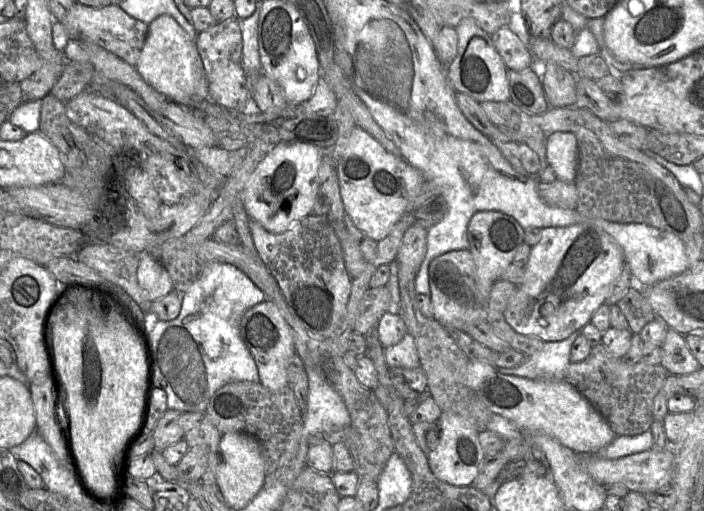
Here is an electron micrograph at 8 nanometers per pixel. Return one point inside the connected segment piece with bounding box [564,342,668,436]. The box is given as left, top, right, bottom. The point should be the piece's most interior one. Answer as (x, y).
(623, 394)

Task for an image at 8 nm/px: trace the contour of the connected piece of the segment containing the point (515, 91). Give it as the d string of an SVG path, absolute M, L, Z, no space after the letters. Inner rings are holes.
M533 67L521 71L508 70L509 101L531 115L542 115L550 105L545 97L541 78Z

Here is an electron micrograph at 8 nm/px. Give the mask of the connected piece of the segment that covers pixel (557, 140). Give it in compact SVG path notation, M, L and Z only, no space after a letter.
M555 132L546 140L546 162L555 173L556 179L564 182L574 182L577 171L578 143L572 132Z

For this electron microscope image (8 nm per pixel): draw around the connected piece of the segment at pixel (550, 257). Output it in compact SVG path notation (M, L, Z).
M592 223L543 228L540 241L531 247L524 280L518 285L515 295L506 308L506 321L518 333L537 336L544 342L569 337L588 324L593 313L606 304L623 262L624 254L618 243L603 229Z

